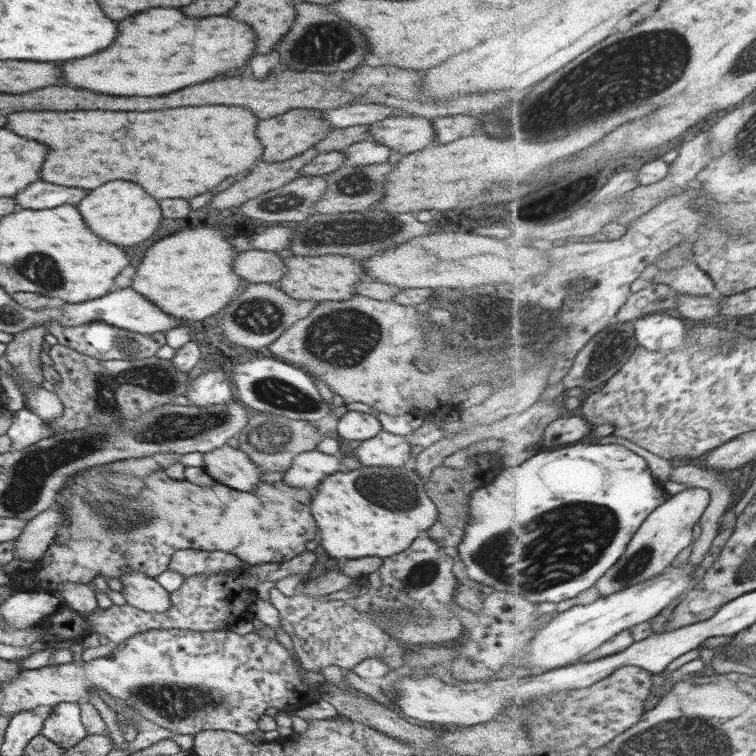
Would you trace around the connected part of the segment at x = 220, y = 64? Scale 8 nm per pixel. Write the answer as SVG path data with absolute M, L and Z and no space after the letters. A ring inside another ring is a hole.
M149 8L117 22L117 36L107 48L61 64L61 86L75 86L107 96L161 96L185 86L203 82L231 68L239 68L251 56L251 32L245 24L225 16L209 16L191 20L175 8Z

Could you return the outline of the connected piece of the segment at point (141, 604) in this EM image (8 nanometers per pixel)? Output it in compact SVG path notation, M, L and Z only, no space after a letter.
M123 570L117 578L121 581L121 594L127 605L143 612L161 614L169 607L168 592L145 572Z

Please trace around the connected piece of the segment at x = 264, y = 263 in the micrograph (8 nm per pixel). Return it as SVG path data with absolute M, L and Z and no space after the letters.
M255 249L239 251L231 263L231 270L247 283L276 284L285 273L283 259L276 252Z

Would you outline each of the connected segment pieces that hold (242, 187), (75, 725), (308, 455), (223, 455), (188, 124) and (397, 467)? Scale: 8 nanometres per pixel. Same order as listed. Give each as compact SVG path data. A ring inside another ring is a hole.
M309 147L301 154L293 156L281 162L259 162L255 164L255 170L247 176L243 176L239 182L233 182L225 190L211 196L208 204L211 210L225 210L231 206L239 206L241 203L257 197L259 194L280 188L297 177L297 168L311 161L319 150Z
M63 702L53 706L43 720L39 734L66 750L83 740L88 734L80 721L78 702Z
M315 449L300 452L283 472L280 482L291 488L303 488L312 497L316 493L315 487L323 478L335 472L347 471L340 464L340 457L339 454L329 456Z
M227 445L204 452L202 470L215 483L241 492L255 488L261 475L241 450Z
M189 106L157 112L11 112L5 126L17 136L37 140L47 146L39 180L57 186L93 190L109 180L139 184L151 198L191 198L215 188L233 174L245 174L261 156L261 146L253 140L253 116L237 106Z
M380 431L375 437L359 442L353 450L354 458L363 467L386 466L393 471L402 471L411 463L410 446L405 438Z

